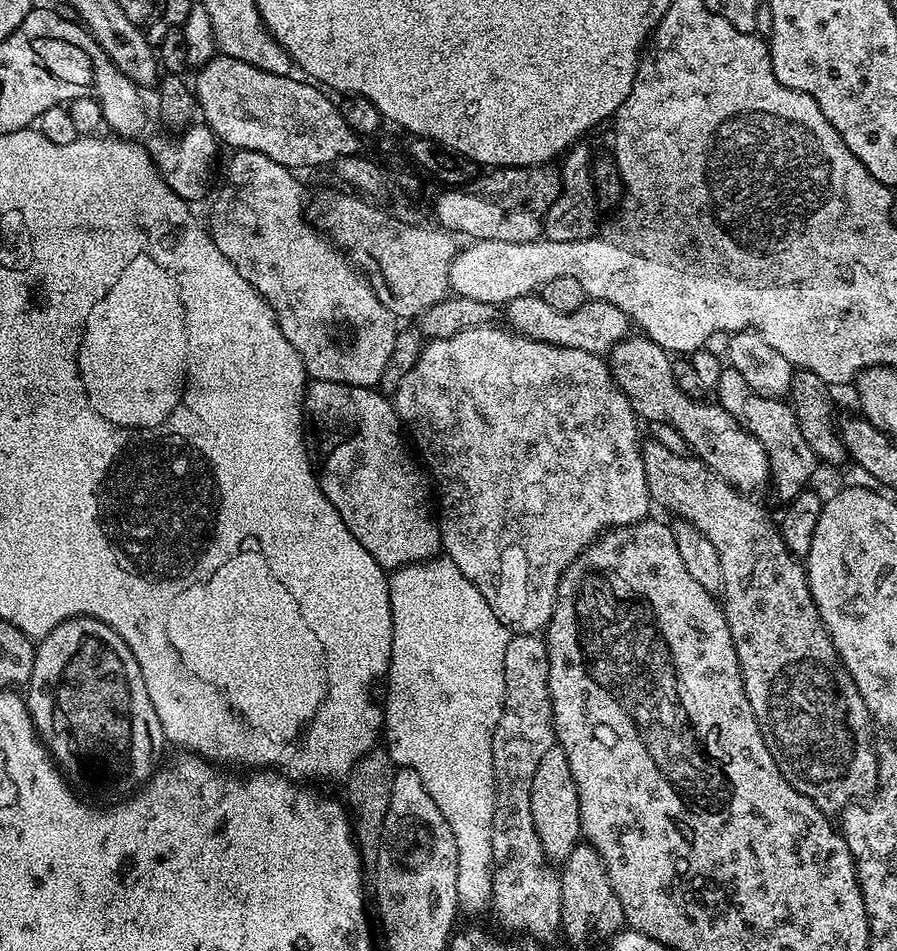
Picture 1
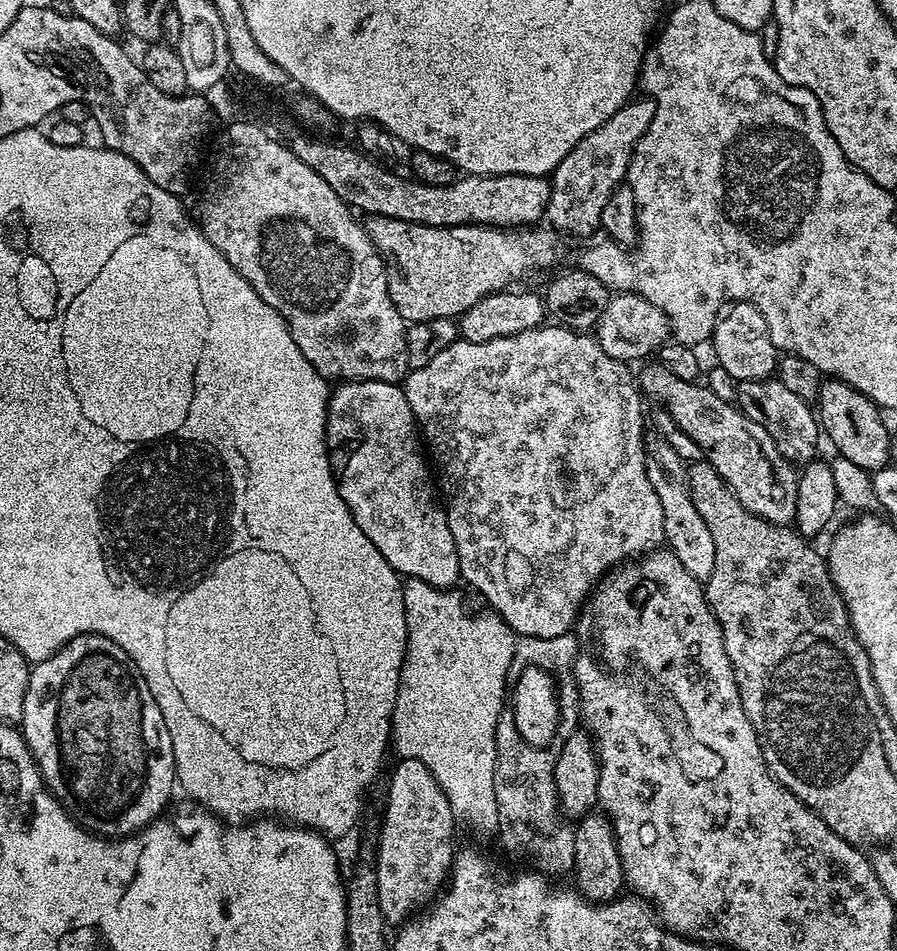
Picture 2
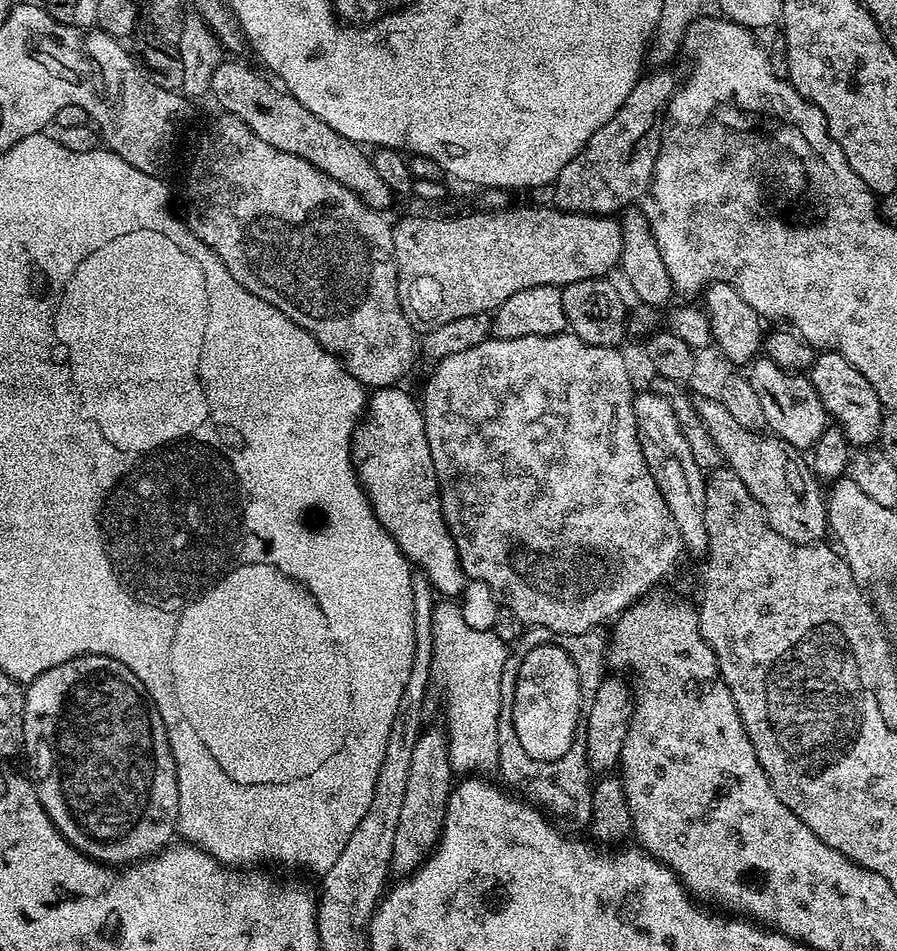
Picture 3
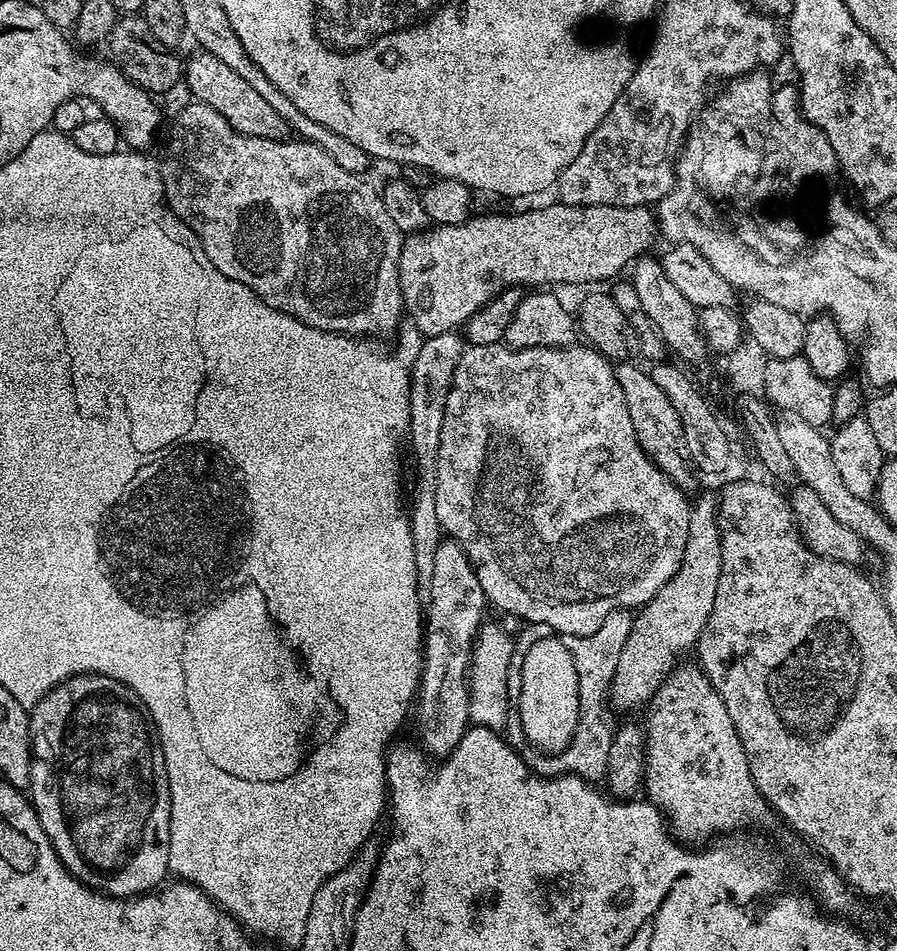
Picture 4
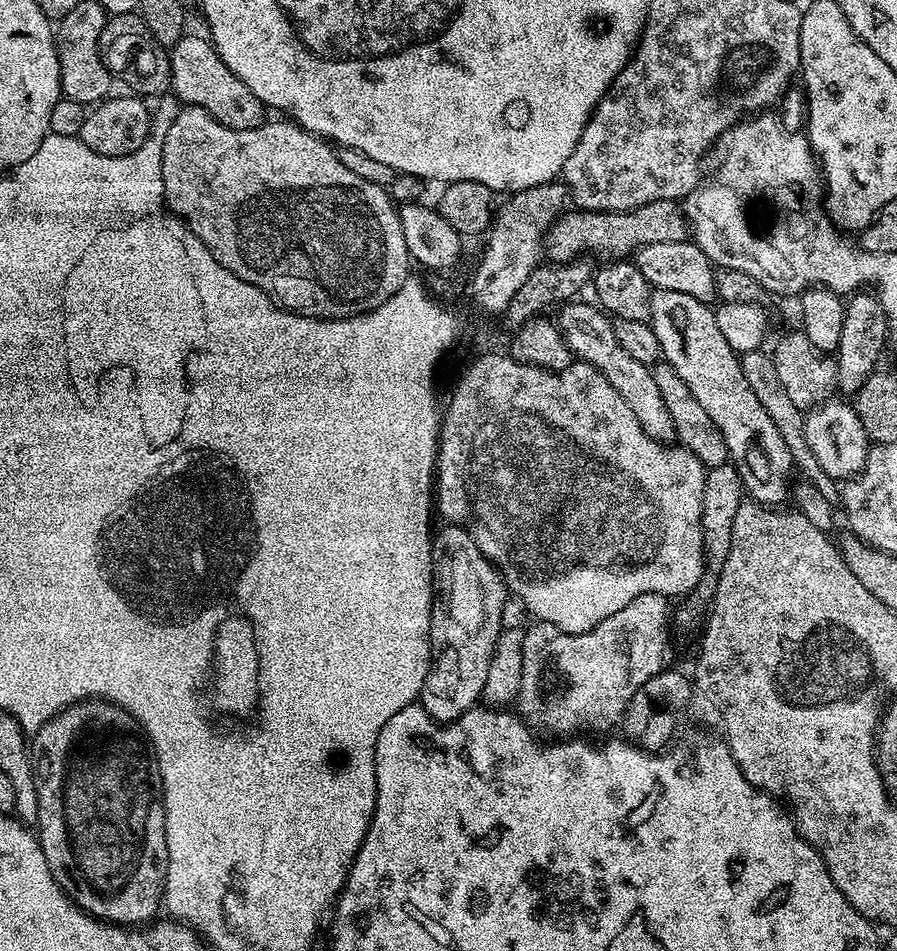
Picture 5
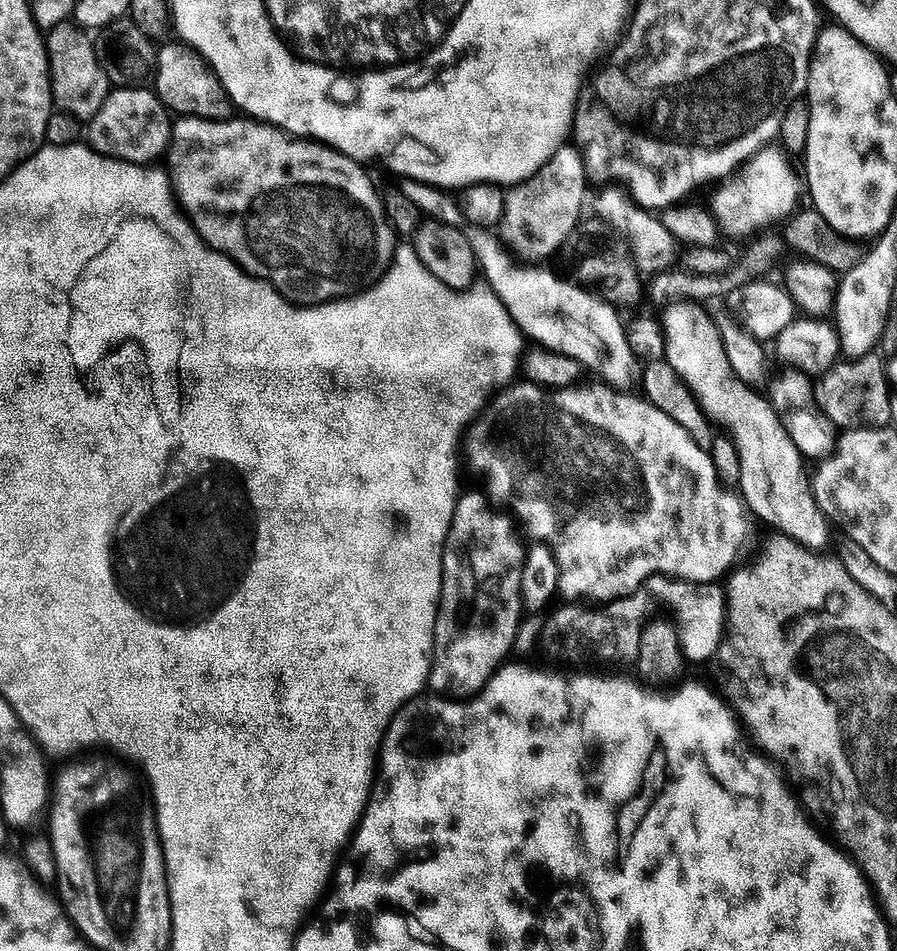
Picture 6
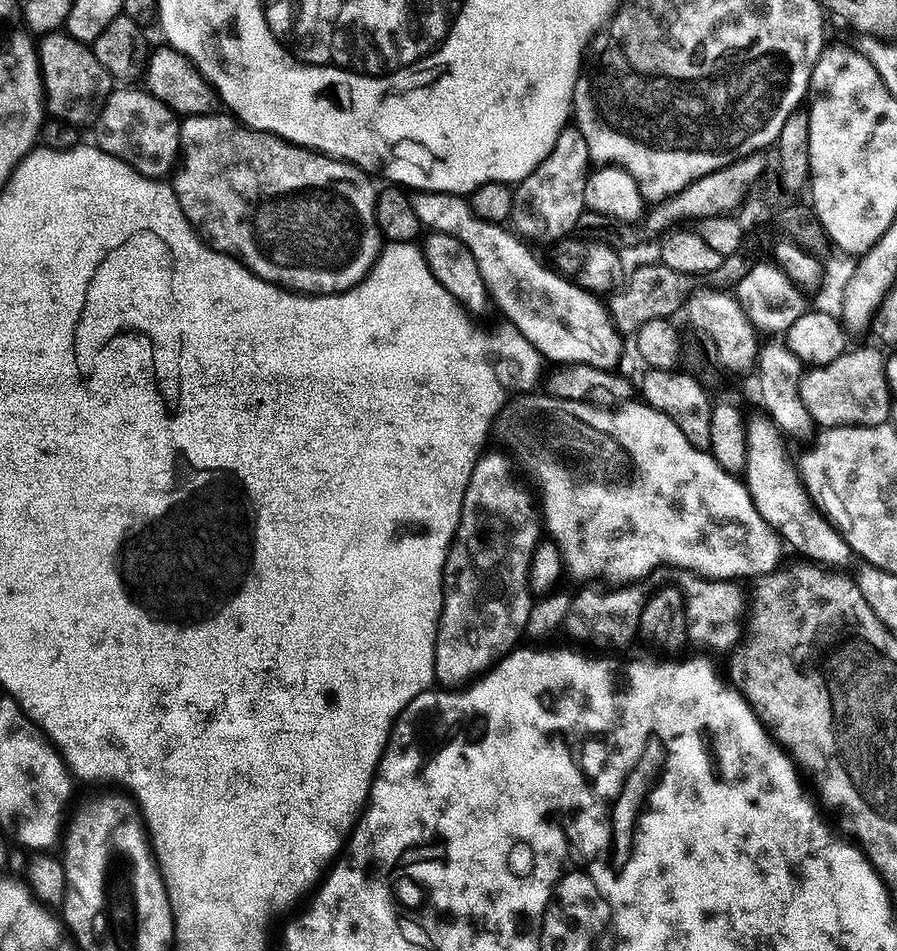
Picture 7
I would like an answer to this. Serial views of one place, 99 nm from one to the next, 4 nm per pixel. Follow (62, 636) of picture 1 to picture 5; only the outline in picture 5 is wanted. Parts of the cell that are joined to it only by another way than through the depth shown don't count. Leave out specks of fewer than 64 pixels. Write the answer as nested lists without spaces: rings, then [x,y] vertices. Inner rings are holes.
[[[85,698],[64,708],[50,722],[41,726],[34,740],[40,743],[40,760],[35,761],[36,789],[38,790],[38,839],[46,854],[46,862],[58,882],[58,886],[77,904],[83,912],[89,912],[97,920],[107,920],[110,924],[121,926],[144,926],[157,919],[164,899],[164,879],[168,873],[166,854],[166,818],[164,817],[164,791],[162,774],[156,761],[156,753],[144,735],[144,729],[136,722],[136,717],[117,704],[99,698]]]

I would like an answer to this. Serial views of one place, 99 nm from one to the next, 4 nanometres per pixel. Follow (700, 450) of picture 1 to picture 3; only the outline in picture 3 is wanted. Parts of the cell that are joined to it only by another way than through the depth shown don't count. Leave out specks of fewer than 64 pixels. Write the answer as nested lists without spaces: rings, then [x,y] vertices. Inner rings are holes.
[[[700,398],[695,405],[710,438],[714,438],[714,446],[718,446],[721,461],[731,472],[738,474],[738,478],[742,478],[742,486],[746,486],[746,490],[750,490],[752,497],[759,502],[768,525],[792,544],[815,546],[821,543],[824,535],[827,537],[830,532],[828,506],[809,465],[800,461],[801,453],[789,450],[779,438],[757,434],[738,425],[733,415],[717,399]]]

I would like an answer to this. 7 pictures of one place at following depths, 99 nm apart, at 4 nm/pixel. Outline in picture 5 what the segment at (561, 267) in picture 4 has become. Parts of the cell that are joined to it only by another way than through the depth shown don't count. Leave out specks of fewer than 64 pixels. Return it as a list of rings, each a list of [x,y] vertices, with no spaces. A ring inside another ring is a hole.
[[[674,200],[650,202],[646,206],[632,208],[629,212],[568,210],[552,221],[546,237],[546,252],[558,264],[587,255],[592,258],[601,256],[601,261],[611,262],[631,257],[636,249],[645,248],[648,244],[682,244],[689,236],[684,209]]]

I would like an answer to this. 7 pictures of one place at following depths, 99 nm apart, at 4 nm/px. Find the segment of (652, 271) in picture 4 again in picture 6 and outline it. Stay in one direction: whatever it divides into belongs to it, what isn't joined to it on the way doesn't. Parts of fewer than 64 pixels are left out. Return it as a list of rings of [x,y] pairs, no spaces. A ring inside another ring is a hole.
[[[689,299],[663,305],[664,359],[670,366],[674,366],[682,382],[686,382],[686,386],[695,394],[696,400],[713,425],[723,430],[738,450],[740,463],[738,492],[741,492],[739,495],[747,511],[755,519],[757,516],[758,519],[765,520],[779,535],[797,540],[802,546],[813,550],[827,549],[824,548],[828,544],[828,522],[824,518],[826,512],[818,506],[812,494],[809,473],[804,473],[805,457],[800,455],[798,446],[794,446],[786,426],[780,421],[780,415],[772,406],[771,399],[767,395],[759,396],[761,393],[744,382],[742,378],[738,378],[733,366],[730,366],[726,348],[723,346],[723,338],[720,336],[720,325],[715,319],[712,321],[708,317],[706,308]]]

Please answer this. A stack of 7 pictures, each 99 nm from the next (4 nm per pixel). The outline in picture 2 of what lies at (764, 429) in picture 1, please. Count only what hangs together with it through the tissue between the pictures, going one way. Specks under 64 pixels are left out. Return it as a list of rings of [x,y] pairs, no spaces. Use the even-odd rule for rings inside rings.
[[[777,378],[767,380],[741,380],[736,390],[736,400],[741,412],[758,422],[769,432],[782,455],[793,465],[804,466],[817,459],[816,447],[822,444],[822,429],[813,405],[794,394]]]

